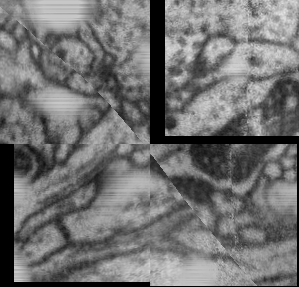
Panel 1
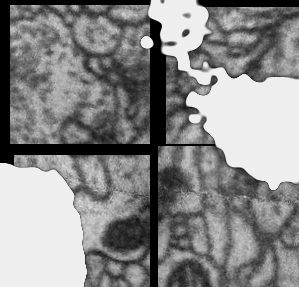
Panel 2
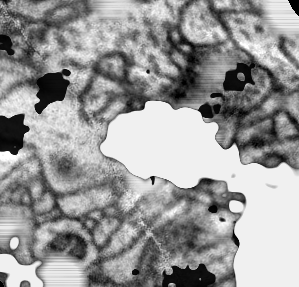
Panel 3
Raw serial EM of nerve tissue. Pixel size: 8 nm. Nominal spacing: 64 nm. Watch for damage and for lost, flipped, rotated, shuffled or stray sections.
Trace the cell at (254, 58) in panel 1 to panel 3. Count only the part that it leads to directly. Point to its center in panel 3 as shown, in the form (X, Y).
(103, 90)

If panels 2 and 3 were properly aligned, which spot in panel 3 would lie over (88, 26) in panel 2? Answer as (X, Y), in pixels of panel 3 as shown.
(206, 11)

